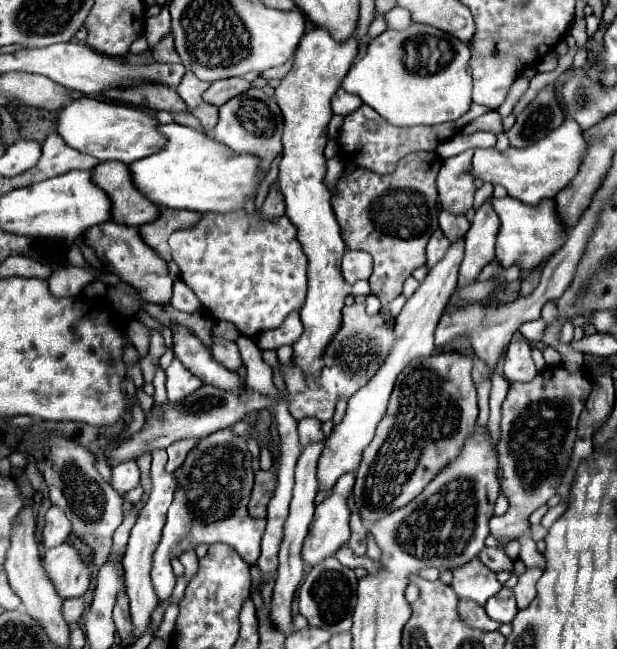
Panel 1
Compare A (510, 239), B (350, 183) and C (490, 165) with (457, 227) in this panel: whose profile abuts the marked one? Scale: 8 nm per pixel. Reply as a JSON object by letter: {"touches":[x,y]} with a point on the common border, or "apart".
{"A":"apart","B":{"touches":[438,218]},"C":"apart"}

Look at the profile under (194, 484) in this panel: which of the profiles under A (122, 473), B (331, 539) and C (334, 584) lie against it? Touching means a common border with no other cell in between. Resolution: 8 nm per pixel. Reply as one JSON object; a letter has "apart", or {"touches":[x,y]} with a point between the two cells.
{"A":"apart","B":"apart","C":"apart"}

